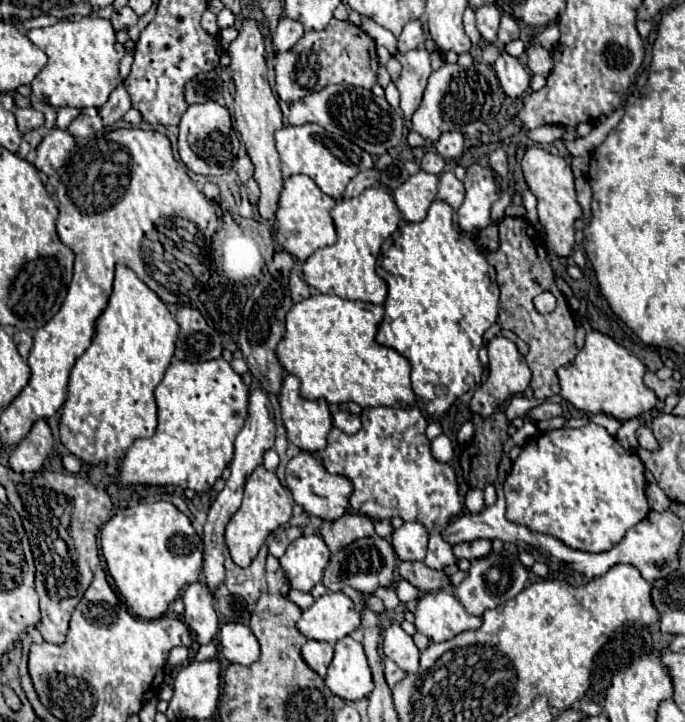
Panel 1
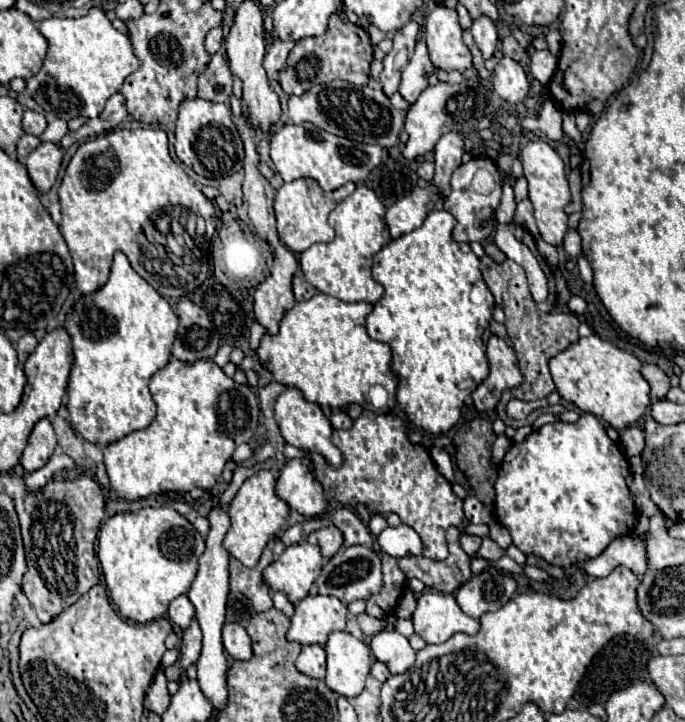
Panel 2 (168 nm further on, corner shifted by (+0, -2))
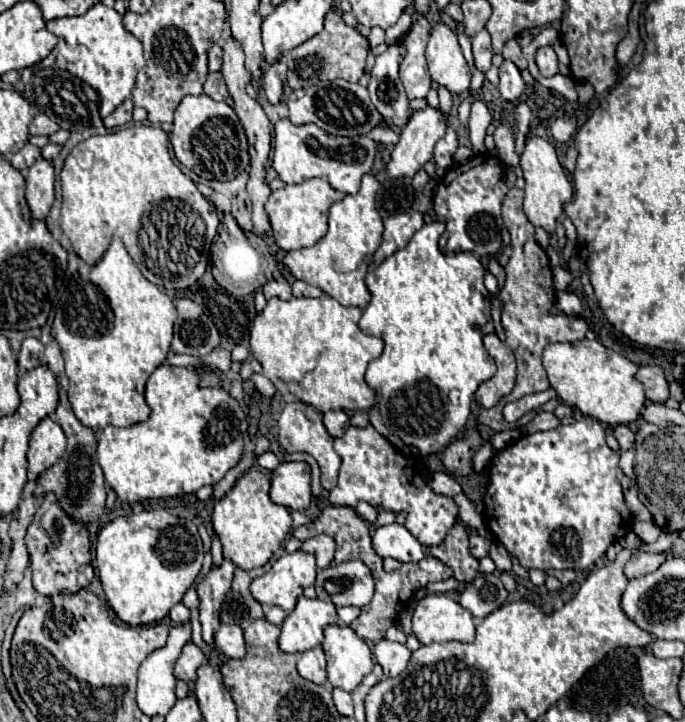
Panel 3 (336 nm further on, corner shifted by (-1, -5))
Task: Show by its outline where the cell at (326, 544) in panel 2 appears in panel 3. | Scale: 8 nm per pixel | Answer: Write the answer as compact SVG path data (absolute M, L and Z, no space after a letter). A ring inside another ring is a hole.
M317 535L317 537L311 537L311 539L303 541L301 551L313 553L315 559L317 559L317 567L319 567L319 569L325 569L325 567L329 567L329 565L333 563L335 541L333 541L333 537L329 537L329 535Z

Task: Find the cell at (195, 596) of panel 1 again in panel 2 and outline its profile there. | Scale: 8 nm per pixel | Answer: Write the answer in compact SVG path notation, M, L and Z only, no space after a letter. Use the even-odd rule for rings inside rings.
M194 616L190 626L184 630L182 634L182 642L180 642L180 658L178 662L166 670L166 678L168 680L180 680L182 672L198 660L202 652L202 630L200 630L200 624L198 624L198 618Z

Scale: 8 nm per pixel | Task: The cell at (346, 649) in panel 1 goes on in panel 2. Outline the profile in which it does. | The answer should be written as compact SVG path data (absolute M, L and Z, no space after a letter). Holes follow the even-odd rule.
M332 632L326 642L326 652L326 686L346 698L358 696L364 690L366 676L370 674L370 648L350 632Z

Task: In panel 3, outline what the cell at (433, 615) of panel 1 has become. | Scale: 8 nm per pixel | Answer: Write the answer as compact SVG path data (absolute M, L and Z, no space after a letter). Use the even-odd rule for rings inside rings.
M425 595L413 613L413 635L423 645L475 639L475 621L467 609L447 595Z

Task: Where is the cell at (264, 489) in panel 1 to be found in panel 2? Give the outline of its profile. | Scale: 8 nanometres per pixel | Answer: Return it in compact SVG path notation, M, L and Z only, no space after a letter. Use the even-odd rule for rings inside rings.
M258 470L236 492L234 500L230 502L228 514L230 514L230 530L224 536L224 548L234 558L238 558L246 568L252 568L260 560L260 554L266 548L268 540L274 538L286 526L290 506L282 498L278 498L276 478L272 476L272 472L270 470Z

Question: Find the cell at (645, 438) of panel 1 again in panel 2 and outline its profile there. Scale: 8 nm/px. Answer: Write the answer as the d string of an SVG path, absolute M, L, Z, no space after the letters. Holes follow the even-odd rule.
M630 426L626 428L622 434L620 434L620 446L624 448L624 454L626 456L638 456L642 454L644 446L646 446L646 438L644 438L644 432L636 426Z

